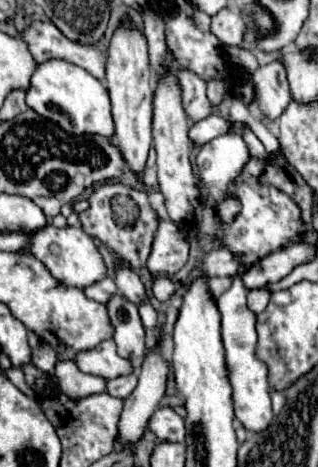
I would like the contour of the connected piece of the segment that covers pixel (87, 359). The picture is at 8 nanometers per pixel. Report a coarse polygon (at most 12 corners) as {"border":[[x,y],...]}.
{"border":[[113,340],[75,354],[81,372],[107,380],[133,372]]}

